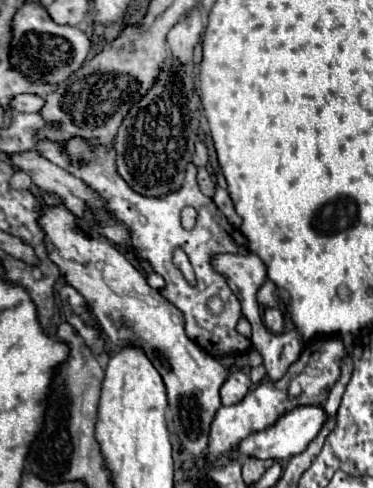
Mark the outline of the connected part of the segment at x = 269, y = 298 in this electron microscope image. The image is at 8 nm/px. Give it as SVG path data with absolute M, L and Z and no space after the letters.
M266 280L264 286L258 290L258 302L266 308L278 308L278 298L276 298L276 284L272 280Z

